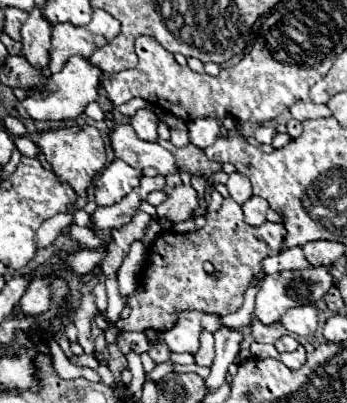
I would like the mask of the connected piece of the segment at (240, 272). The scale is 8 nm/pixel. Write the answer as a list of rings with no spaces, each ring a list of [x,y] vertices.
[[[229,196],[217,212],[209,212],[207,224],[191,234],[167,232],[161,234],[149,248],[145,268],[141,272],[139,290],[129,298],[131,316],[119,320],[117,326],[125,330],[159,330],[165,332],[175,326],[179,312],[199,310],[217,312],[221,316],[233,314],[241,308],[243,296],[261,262],[267,256],[277,256],[285,244],[285,226],[265,222],[259,228],[245,224],[241,206]]]

